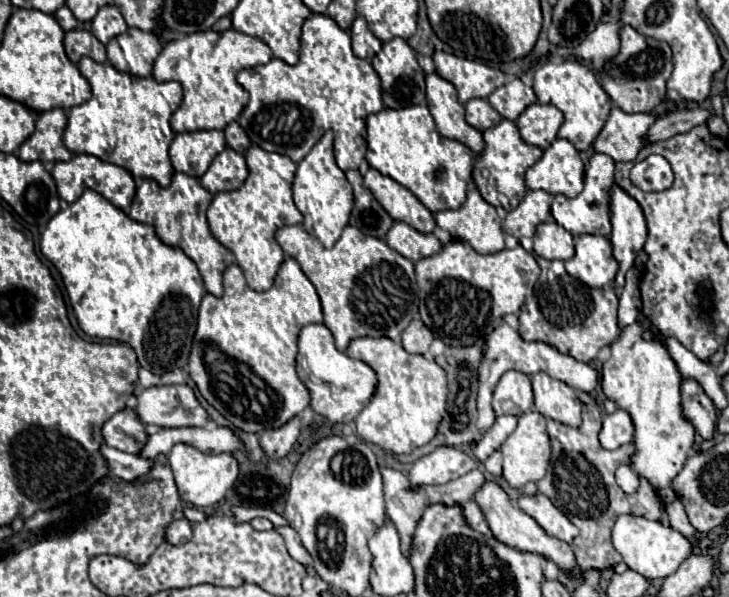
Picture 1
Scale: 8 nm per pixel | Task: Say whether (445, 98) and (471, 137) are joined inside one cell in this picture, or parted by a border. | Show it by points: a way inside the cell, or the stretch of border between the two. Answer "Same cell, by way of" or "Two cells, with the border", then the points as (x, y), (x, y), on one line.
Same cell, by way of (470, 134)

